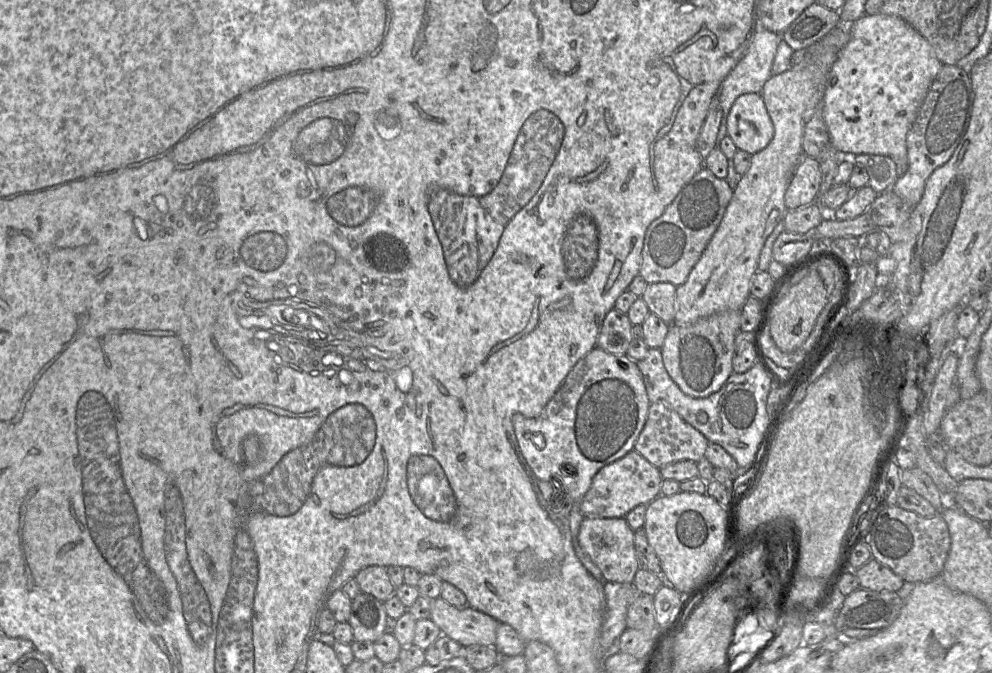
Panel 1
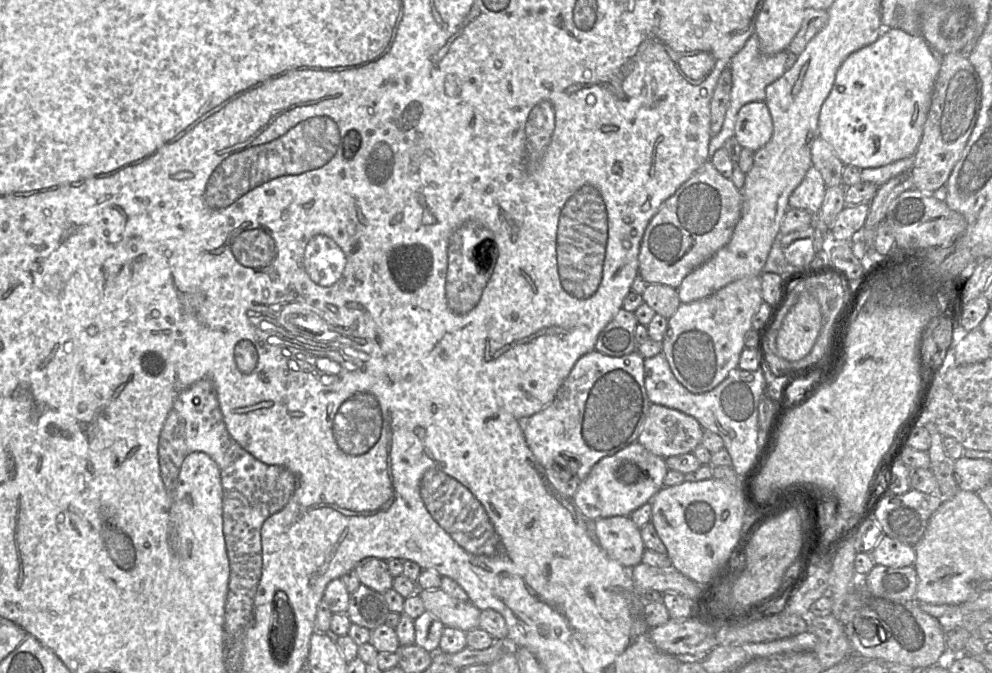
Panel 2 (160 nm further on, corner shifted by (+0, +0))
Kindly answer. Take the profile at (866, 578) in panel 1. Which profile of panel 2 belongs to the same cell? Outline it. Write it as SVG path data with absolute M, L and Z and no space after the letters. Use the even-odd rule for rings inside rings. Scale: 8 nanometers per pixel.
M884 535L870 552L876 565L887 567L913 566L916 559L914 546Z

